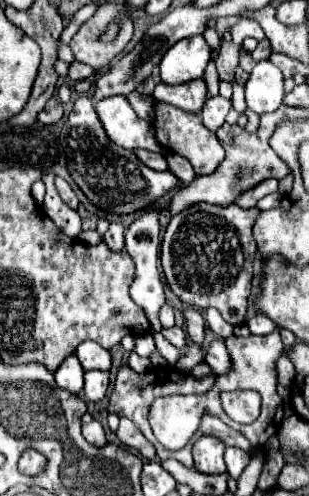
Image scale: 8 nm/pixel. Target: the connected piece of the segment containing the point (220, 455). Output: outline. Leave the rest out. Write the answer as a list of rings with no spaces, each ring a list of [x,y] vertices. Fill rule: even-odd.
[[[200,436],[194,446],[194,468],[204,474],[222,474],[226,472],[224,462],[224,444],[220,438],[214,436]]]

